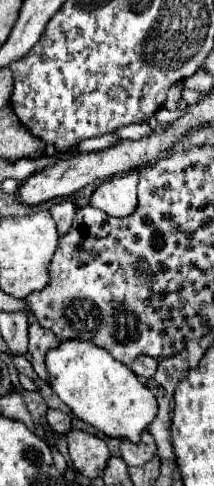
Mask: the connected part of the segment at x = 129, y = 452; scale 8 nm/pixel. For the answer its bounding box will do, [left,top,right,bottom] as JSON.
[120,432,158,466]

